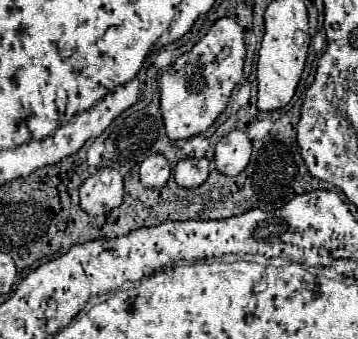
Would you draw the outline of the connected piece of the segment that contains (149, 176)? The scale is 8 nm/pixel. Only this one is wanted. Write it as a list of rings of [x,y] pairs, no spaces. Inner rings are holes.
[[[150,155],[140,165],[140,181],[148,189],[164,187],[170,177],[170,165],[164,155]]]

